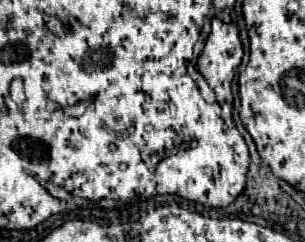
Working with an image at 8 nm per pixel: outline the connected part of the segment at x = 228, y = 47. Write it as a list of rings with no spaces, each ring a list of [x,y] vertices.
[[[220,17],[210,19],[210,33],[198,57],[198,71],[210,81],[220,105],[233,100],[231,83],[242,61],[242,41],[238,25],[230,25]]]

